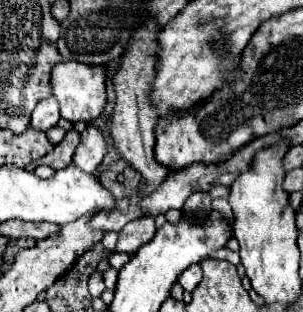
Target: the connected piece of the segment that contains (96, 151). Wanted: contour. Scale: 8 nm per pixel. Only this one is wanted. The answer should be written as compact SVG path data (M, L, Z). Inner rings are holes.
M89 124L81 132L81 142L79 142L77 150L75 150L73 164L77 168L81 168L83 172L95 174L97 166L101 164L101 160L105 156L105 152L107 152L107 142L105 142L103 134L93 124Z

